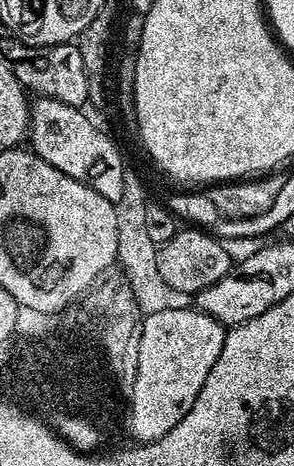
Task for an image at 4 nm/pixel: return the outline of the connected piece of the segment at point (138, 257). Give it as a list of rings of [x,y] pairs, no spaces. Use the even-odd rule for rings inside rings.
[[[131,168],[124,169],[124,191],[122,198],[115,205],[117,212],[117,232],[118,232],[118,263],[127,276],[126,285],[131,289],[131,294],[138,305],[142,315],[152,314],[153,312],[165,312],[174,308],[188,307],[191,296],[185,292],[180,292],[177,288],[172,288],[165,283],[157,267],[156,256],[158,245],[155,245],[148,235],[146,225],[146,211],[149,195],[143,186],[138,174]]]

